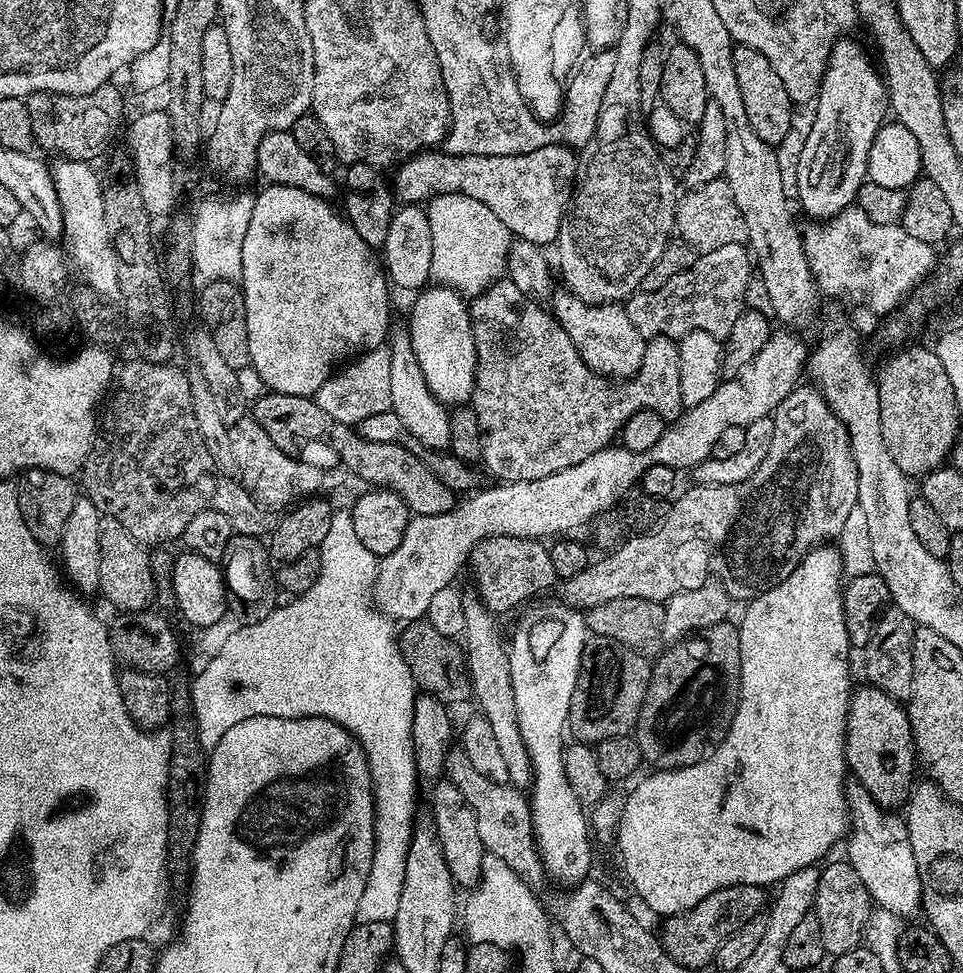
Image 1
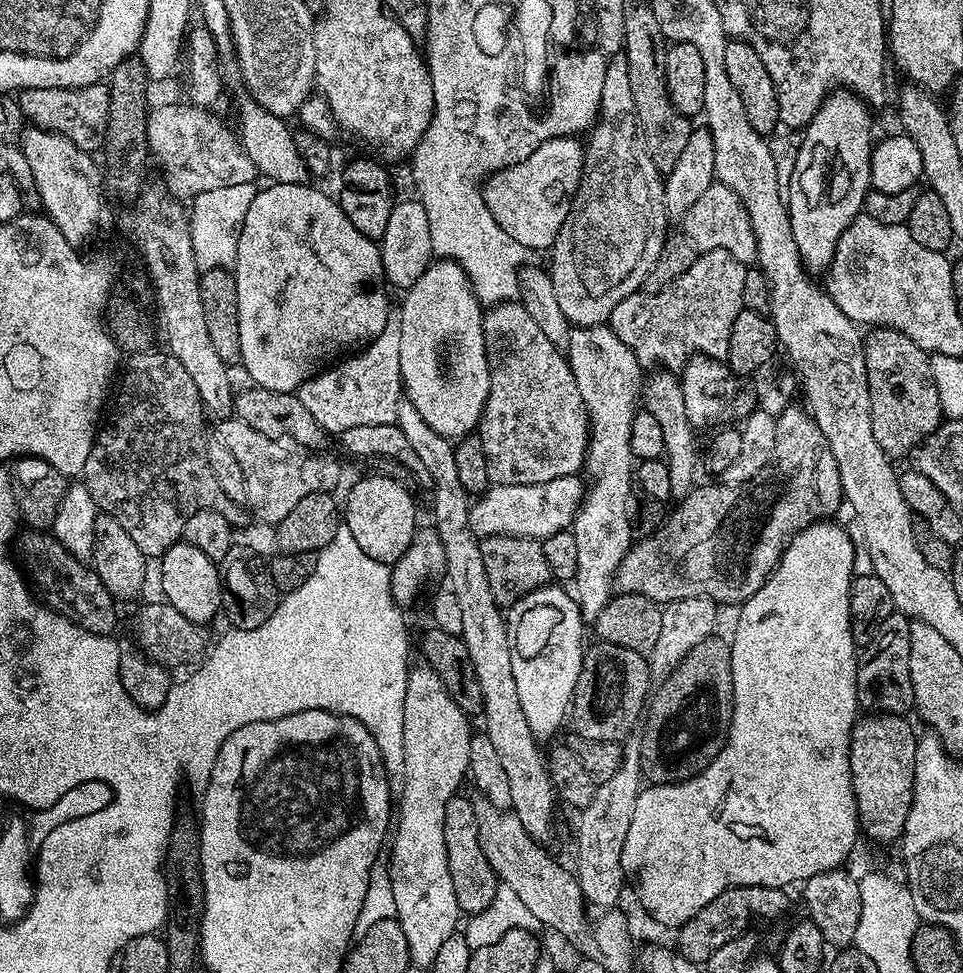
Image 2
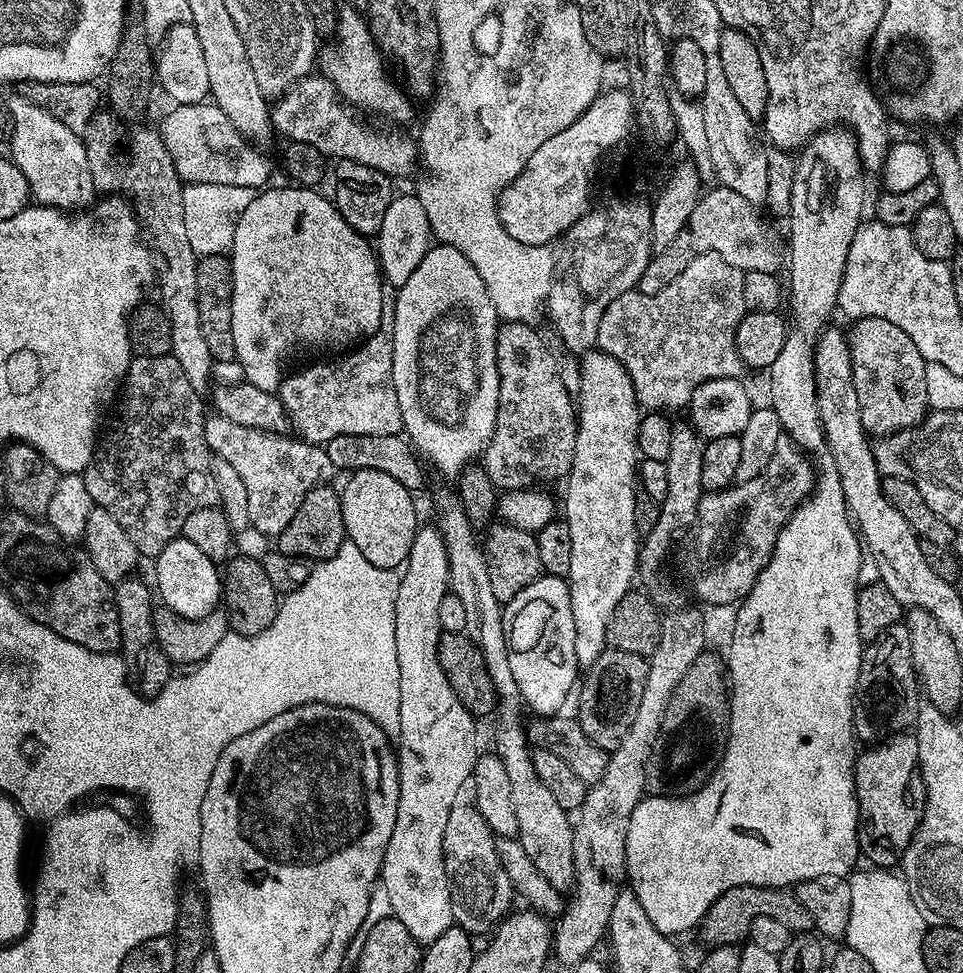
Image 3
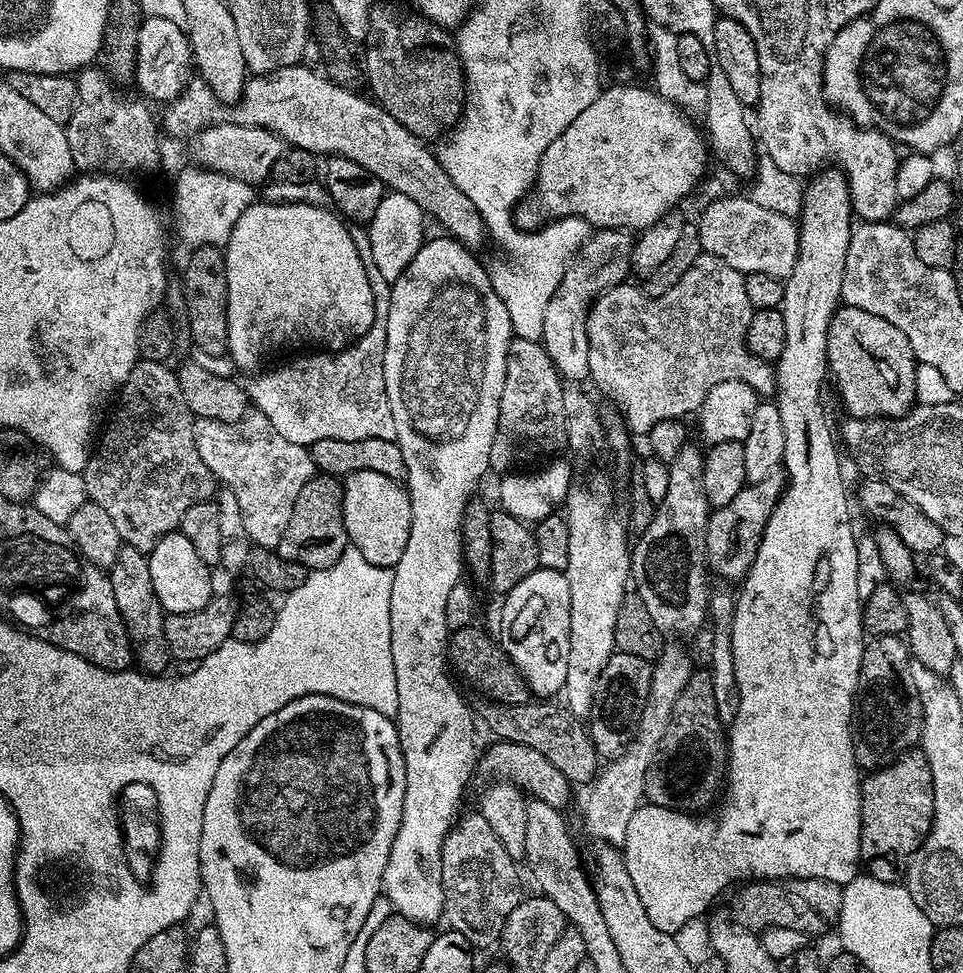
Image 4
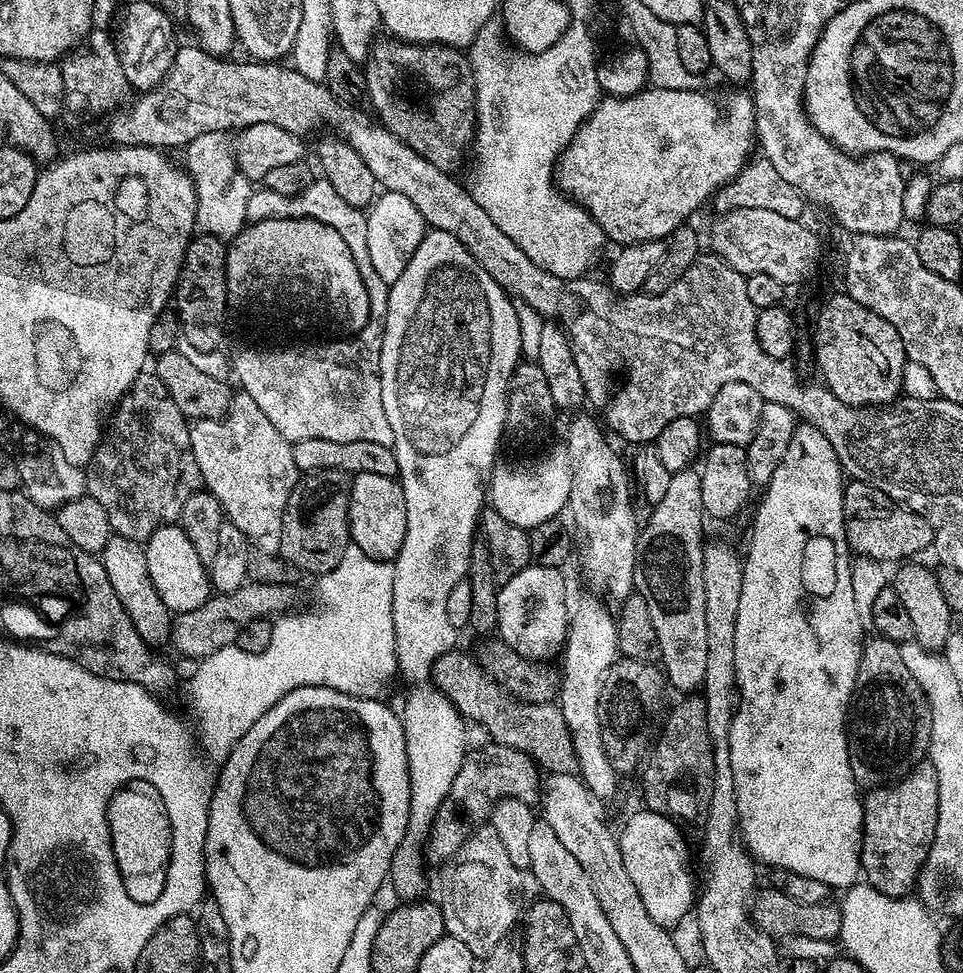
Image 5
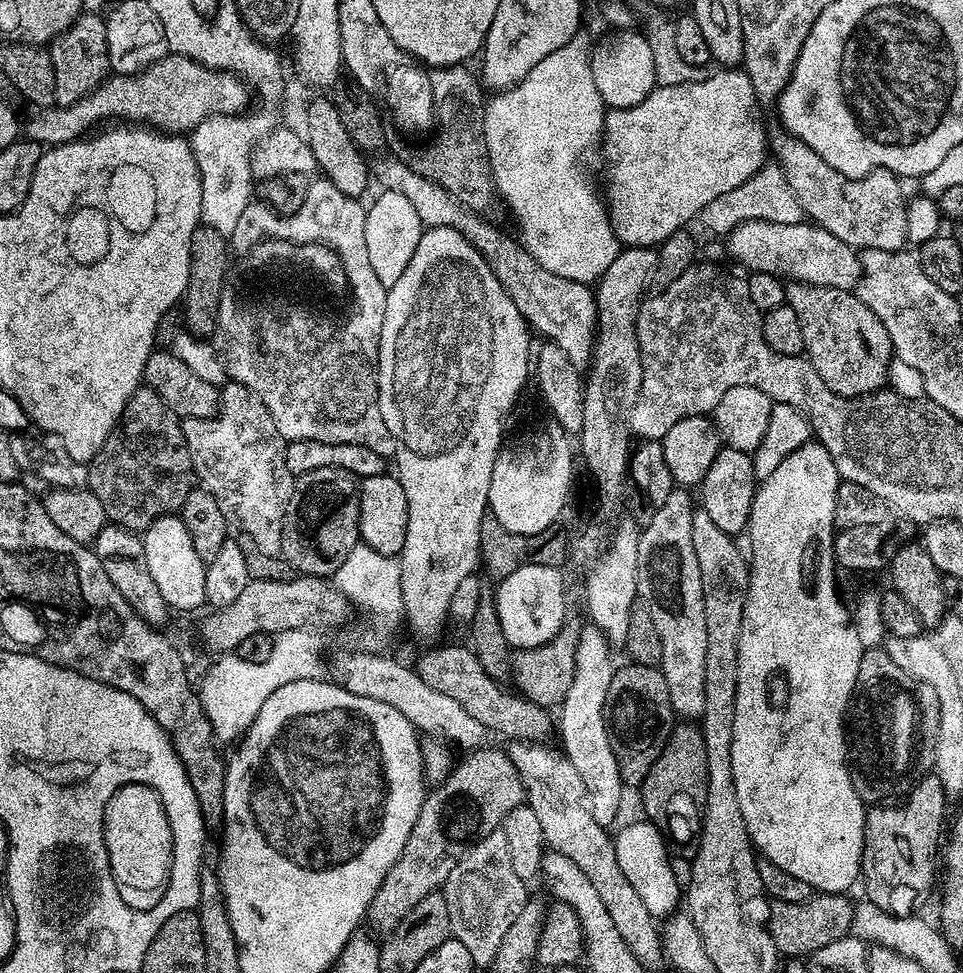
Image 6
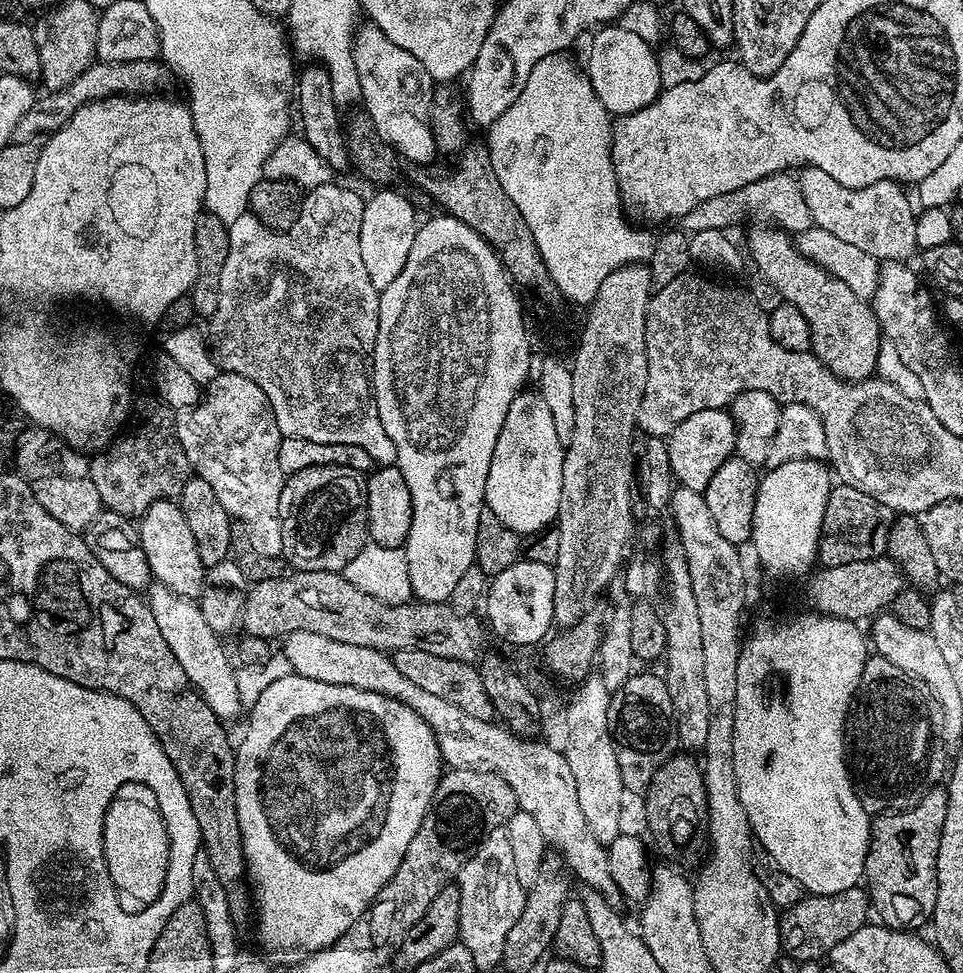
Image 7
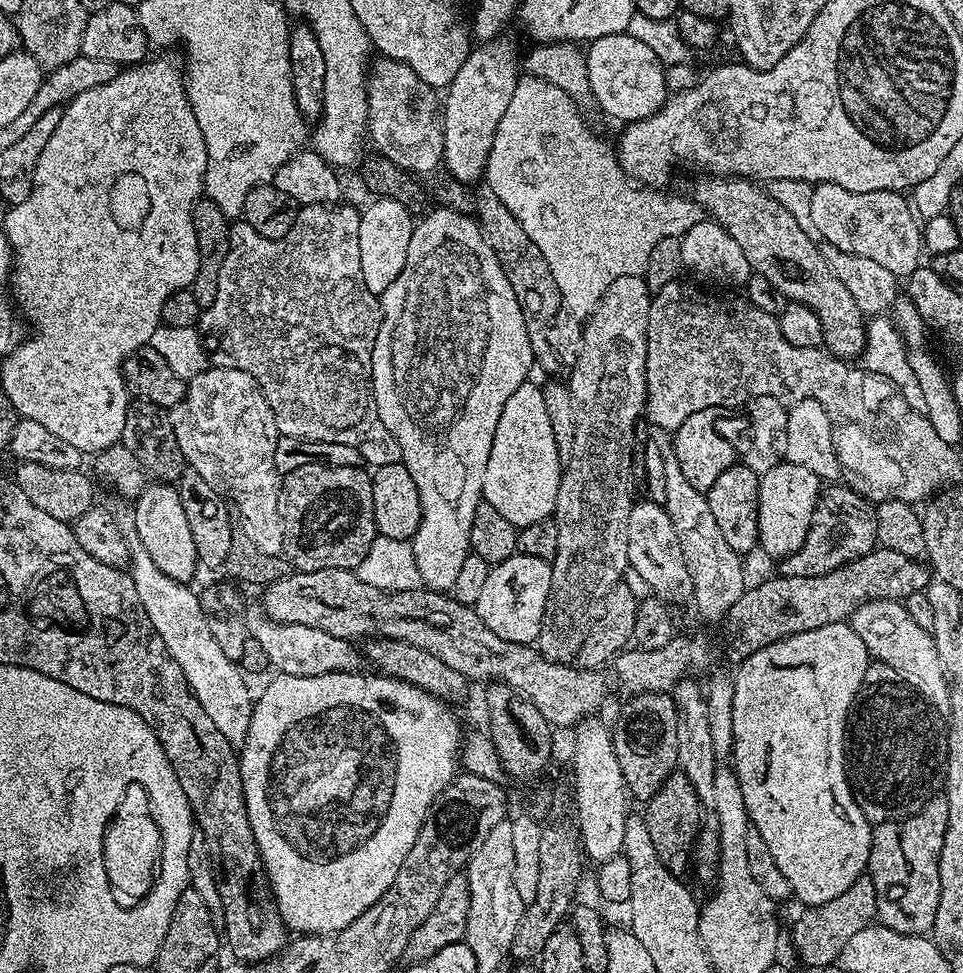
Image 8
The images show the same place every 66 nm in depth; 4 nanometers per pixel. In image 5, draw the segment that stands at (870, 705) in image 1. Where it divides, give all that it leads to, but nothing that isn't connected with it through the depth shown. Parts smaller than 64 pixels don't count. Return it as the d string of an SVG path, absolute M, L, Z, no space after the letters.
M921 762L895 784L871 789L862 803L864 831L860 837L860 867L863 879L882 894L907 897L916 887L916 879L934 842L934 830L938 830L938 770L934 770L931 762Z

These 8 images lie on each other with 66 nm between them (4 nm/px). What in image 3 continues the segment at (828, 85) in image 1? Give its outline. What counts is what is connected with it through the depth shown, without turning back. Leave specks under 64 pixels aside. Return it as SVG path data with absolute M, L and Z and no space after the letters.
M829 126L823 132L817 132L815 136L804 146L799 153L798 159L794 164L792 173L792 193L790 194L790 214L786 217L788 224L788 252L786 248L786 268L788 264L788 282L786 278L786 292L790 297L792 295L792 308L796 311L796 321L791 321L788 330L788 341L782 346L781 352L778 353L778 358L774 358L774 362L766 369L768 376L768 392L772 395L770 406L778 414L780 419L780 427L787 435L792 437L792 441L797 444L805 453L813 454L812 452L825 451L826 445L824 442L824 427L820 421L818 414L818 398L816 397L816 367L814 366L814 358L816 357L816 341L821 332L824 331L828 320L832 316L832 311L837 311L837 300L839 298L839 287L842 286L843 271L846 270L847 254L850 251L850 246L854 242L854 234L859 230L864 212L864 176L866 177L866 169L860 163L860 149L856 143L856 137L847 127L844 126Z

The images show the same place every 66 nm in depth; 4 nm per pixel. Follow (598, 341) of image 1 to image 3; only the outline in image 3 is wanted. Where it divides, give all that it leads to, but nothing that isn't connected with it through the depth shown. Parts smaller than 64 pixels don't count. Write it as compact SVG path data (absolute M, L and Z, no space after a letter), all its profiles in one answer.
M589 350L583 353L580 363L581 372L581 392L578 397L578 423L576 426L576 441L574 442L574 462L570 466L566 477L568 489L564 492L564 504L562 500L562 519L570 526L571 553L570 570L567 574L568 593L570 594L570 610L574 610L574 654L576 663L581 669L588 669L597 658L604 653L608 644L608 623L610 614L614 614L614 606L622 602L622 598L633 587L634 581L638 576L638 565L640 562L640 545L642 543L641 533L636 530L634 522L634 502L638 491L638 465L642 459L640 447L638 446L638 426L642 409L636 400L636 391L632 385L630 374L620 365L615 356L606 354L599 350Z

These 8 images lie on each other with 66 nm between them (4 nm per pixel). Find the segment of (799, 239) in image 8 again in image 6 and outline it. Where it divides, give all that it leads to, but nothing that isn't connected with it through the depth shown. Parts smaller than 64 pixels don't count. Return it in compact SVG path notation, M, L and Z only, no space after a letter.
M792 282L785 287L784 299L798 314L806 358L834 394L868 396L889 383L888 369L894 359L890 334L855 291Z

